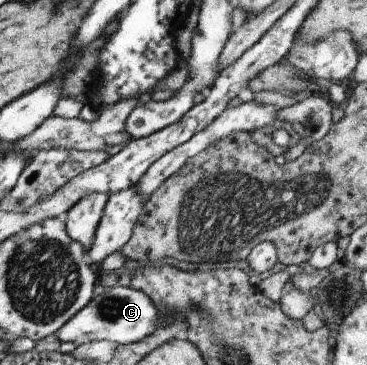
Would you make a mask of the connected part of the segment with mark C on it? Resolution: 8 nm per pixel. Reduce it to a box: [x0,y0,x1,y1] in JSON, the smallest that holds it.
[55,285,161,346]

